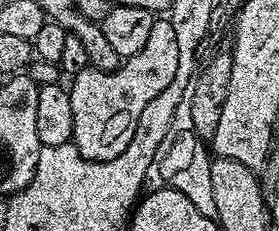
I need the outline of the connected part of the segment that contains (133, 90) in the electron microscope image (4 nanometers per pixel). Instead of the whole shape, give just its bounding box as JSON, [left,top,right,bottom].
[69,16,177,161]

